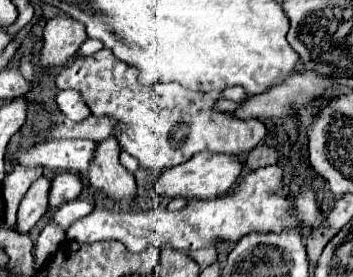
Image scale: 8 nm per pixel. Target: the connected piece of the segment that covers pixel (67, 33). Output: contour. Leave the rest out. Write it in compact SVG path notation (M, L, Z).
M56 16L46 22L42 38L42 66L64 66L68 58L76 56L78 48L86 40L86 30L78 20L70 16Z

